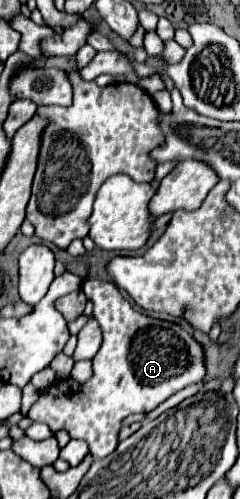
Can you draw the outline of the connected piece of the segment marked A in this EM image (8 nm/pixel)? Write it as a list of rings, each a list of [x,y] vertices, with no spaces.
[[[88,279],[82,283],[82,291],[94,303],[92,317],[100,323],[100,329],[102,329],[102,347],[98,349],[98,353],[92,359],[94,375],[86,383],[76,383],[72,379],[56,381],[50,387],[50,395],[32,405],[28,417],[50,425],[52,433],[56,433],[58,429],[66,429],[72,439],[82,439],[88,443],[94,459],[102,459],[116,449],[118,431],[120,431],[120,423],[124,417],[128,417],[132,413],[152,411],[154,407],[158,407],[162,401],[166,401],[176,391],[180,391],[188,385],[194,385],[194,383],[204,383],[208,371],[206,371],[204,347],[194,339],[190,329],[182,327],[176,321],[148,317],[148,315],[136,311],[122,297],[122,293],[116,289],[116,285],[112,281]]]

